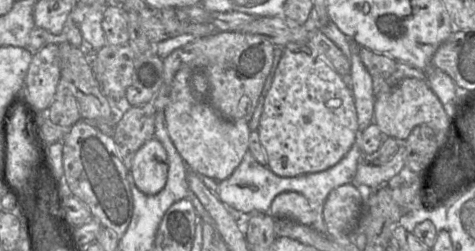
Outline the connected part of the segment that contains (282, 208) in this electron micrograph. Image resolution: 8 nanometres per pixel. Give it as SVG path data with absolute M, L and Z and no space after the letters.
M284 192L276 196L268 214L275 219L290 219L305 226L311 226L315 220L309 201L297 192Z

